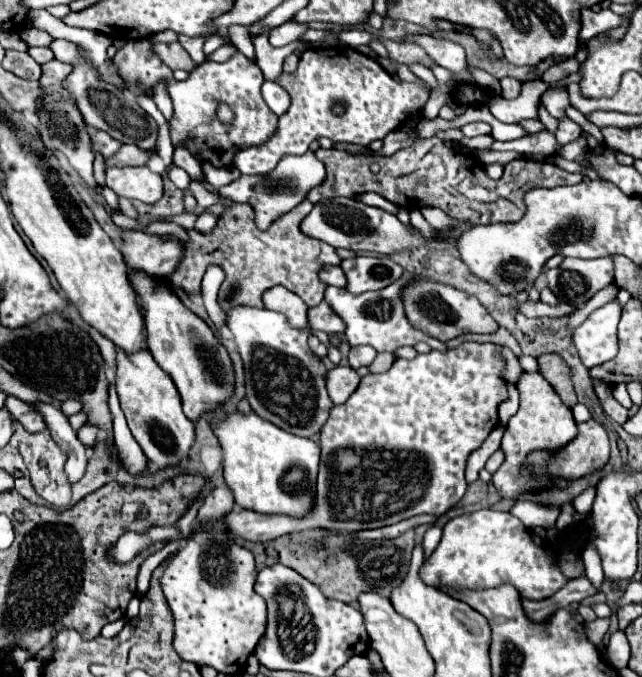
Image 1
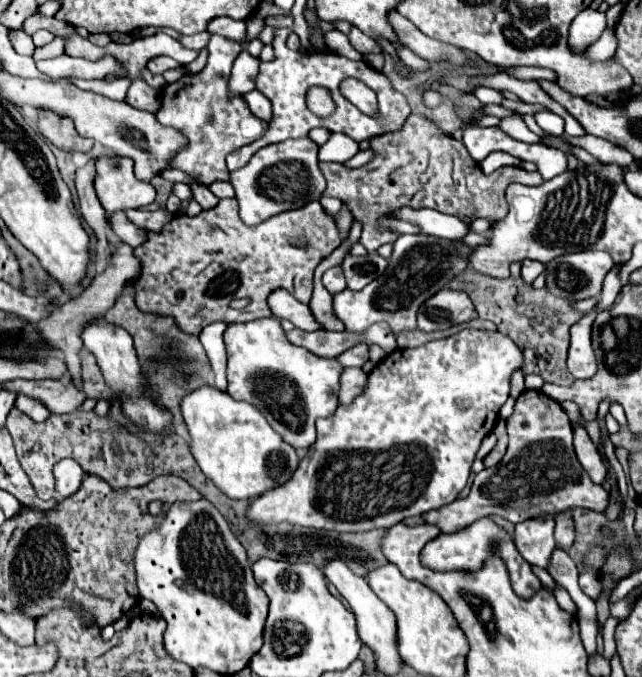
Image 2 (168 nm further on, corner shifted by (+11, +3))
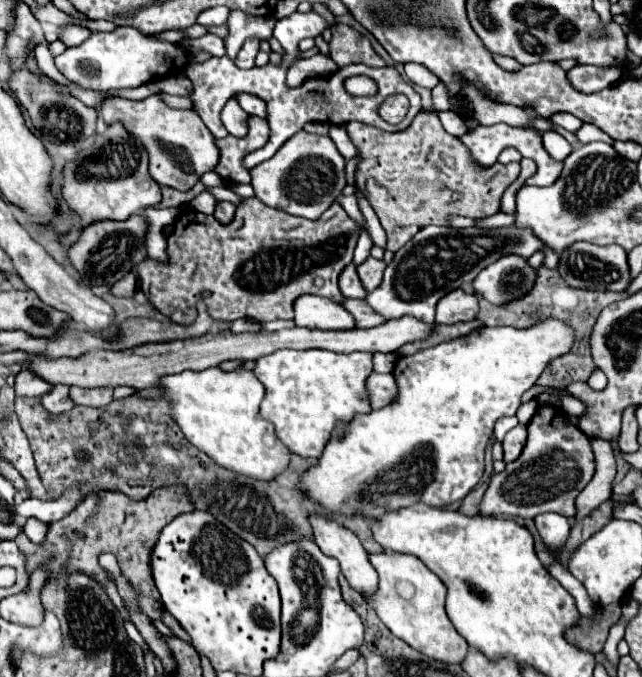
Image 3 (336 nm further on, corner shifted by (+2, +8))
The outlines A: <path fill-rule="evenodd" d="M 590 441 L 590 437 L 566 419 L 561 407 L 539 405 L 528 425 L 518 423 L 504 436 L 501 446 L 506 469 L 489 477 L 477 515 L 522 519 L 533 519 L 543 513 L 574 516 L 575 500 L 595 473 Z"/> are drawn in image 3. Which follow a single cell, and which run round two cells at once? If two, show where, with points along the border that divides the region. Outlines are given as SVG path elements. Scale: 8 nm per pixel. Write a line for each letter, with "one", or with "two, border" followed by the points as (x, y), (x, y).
A: two, border (527, 425), (523, 448), (515, 459), (506, 463)

